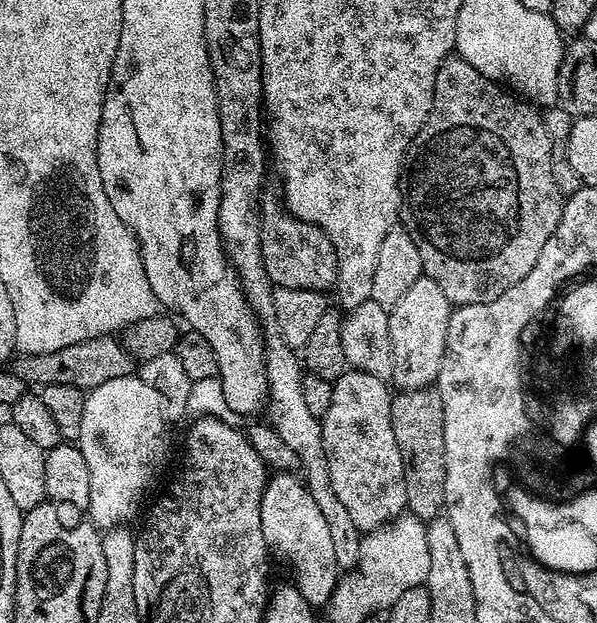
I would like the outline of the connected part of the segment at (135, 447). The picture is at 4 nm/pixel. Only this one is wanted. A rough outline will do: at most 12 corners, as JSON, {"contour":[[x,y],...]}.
{"contour":[[137,375],[85,396],[90,524],[134,515],[168,422]]}

